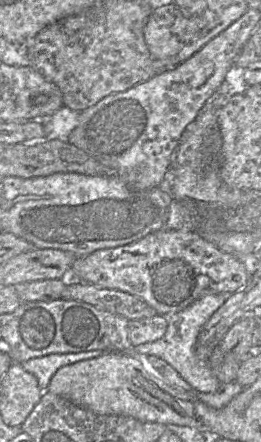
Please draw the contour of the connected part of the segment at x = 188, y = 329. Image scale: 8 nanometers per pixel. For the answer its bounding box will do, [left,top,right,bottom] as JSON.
[136,294,230,393]

